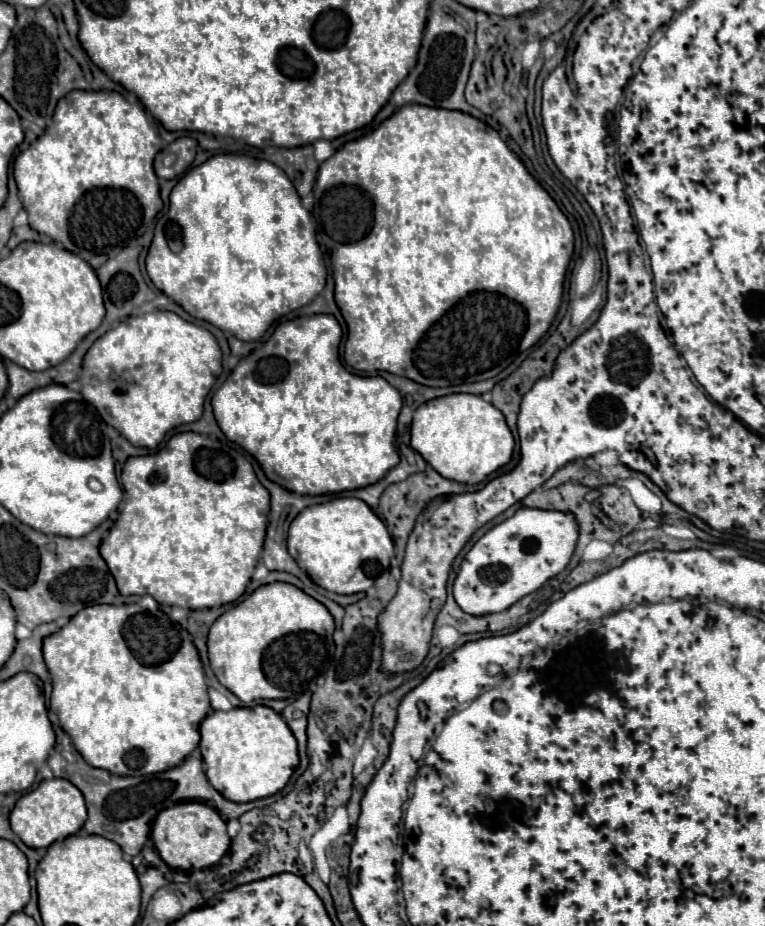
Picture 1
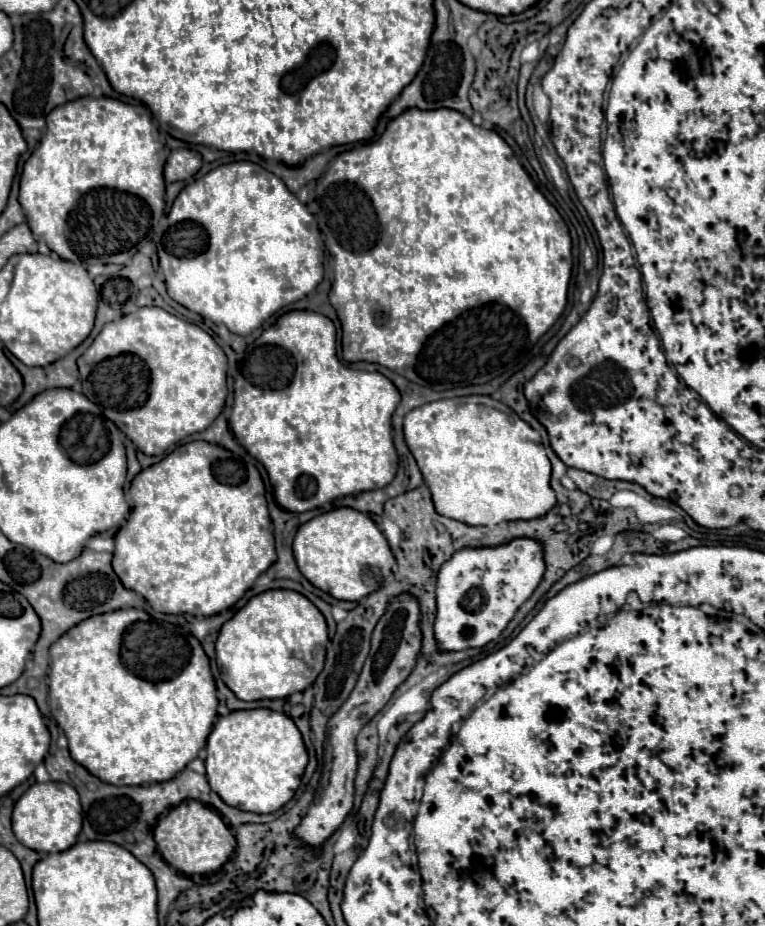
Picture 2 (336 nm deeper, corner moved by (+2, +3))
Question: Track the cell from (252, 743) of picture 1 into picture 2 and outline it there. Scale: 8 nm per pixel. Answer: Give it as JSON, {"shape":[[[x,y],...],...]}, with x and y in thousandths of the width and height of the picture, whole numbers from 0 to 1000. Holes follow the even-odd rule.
{"shape":[[[356,766],[303,768],[295,774],[285,774],[272,802],[269,802],[269,839],[275,850],[303,871],[329,878],[358,878],[371,871],[387,856],[397,830],[403,826],[403,813],[392,789],[384,779]]]}

